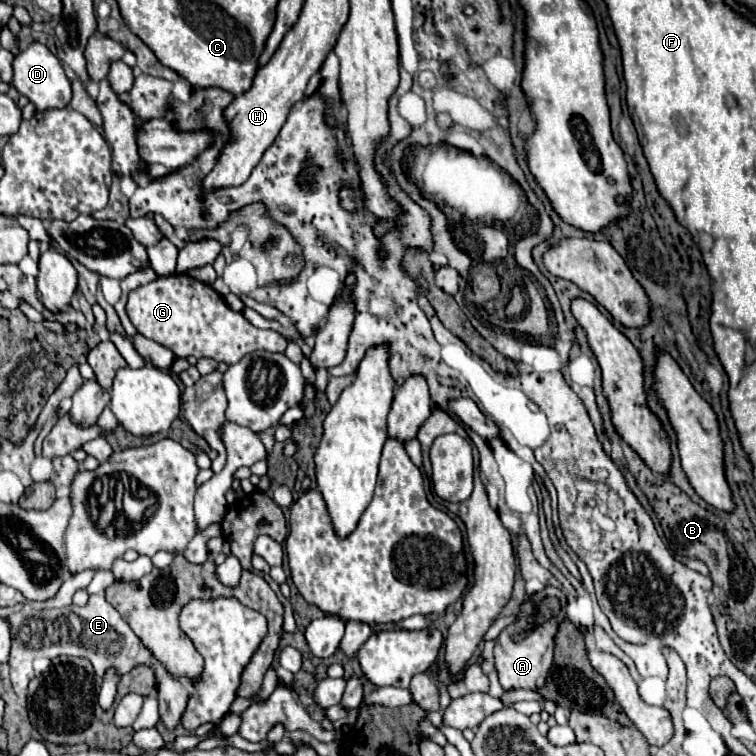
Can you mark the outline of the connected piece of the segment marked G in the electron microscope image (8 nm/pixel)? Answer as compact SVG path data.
M176 273L170 277L158 277L146 285L136 287L128 293L126 313L140 335L174 351L178 357L208 357L227 365L237 363L246 353L258 349L284 353L296 365L300 365L304 357L296 343L288 343L280 333L272 329L254 327L242 313L232 311L224 303L222 295L218 295L210 285L190 275Z

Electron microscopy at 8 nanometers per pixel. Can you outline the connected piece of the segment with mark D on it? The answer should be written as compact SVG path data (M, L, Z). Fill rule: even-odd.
M32 43L28 49L24 49L16 59L14 59L14 79L12 79L14 87L18 89L18 93L26 95L38 111L46 111L46 109L64 109L68 107L70 99L72 99L72 87L70 87L70 79L64 73L64 67L60 65L58 57L50 53L50 49L42 43Z

